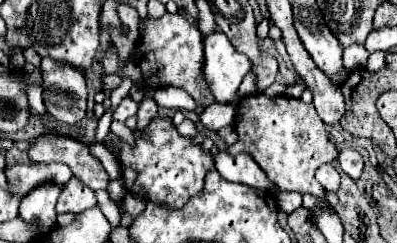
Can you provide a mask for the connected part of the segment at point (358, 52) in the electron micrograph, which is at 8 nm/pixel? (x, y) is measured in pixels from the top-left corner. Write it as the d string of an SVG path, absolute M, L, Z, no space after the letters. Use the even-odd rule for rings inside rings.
M352 45L352 47L346 47L342 51L342 61L344 61L344 67L348 71L354 71L354 69L362 69L368 61L368 51L362 47L362 45Z

